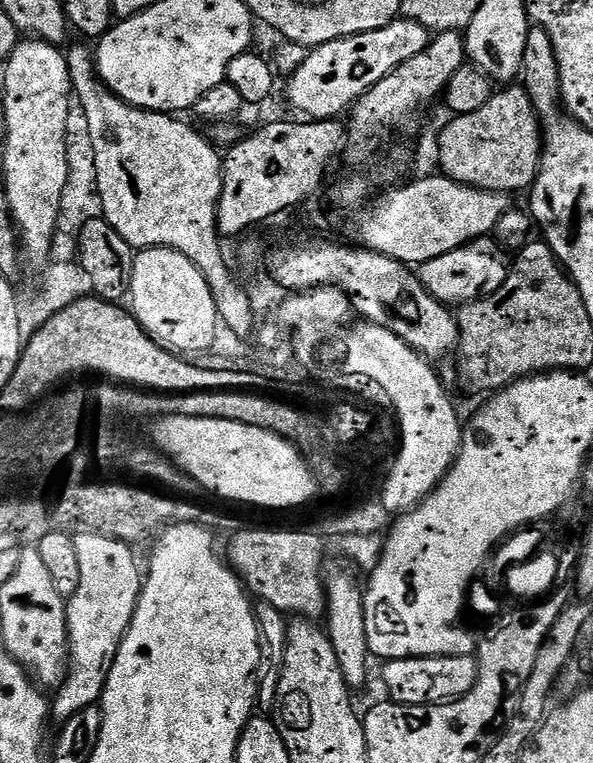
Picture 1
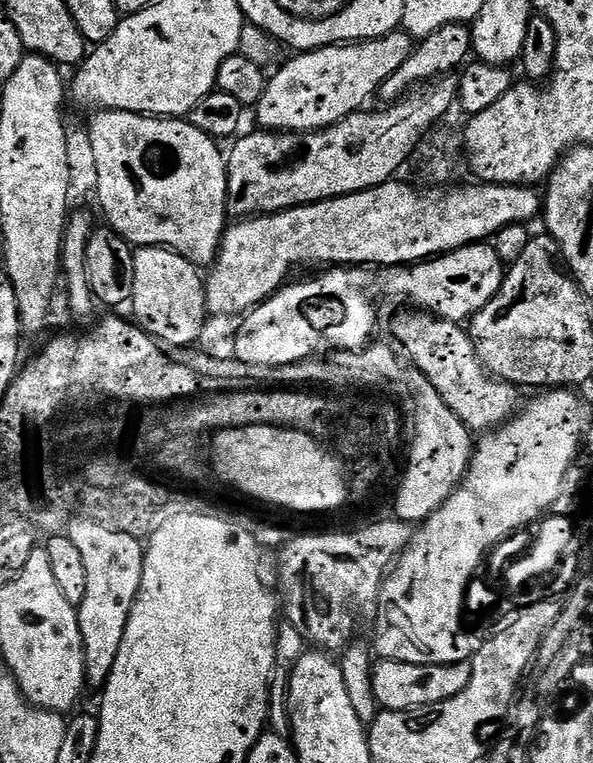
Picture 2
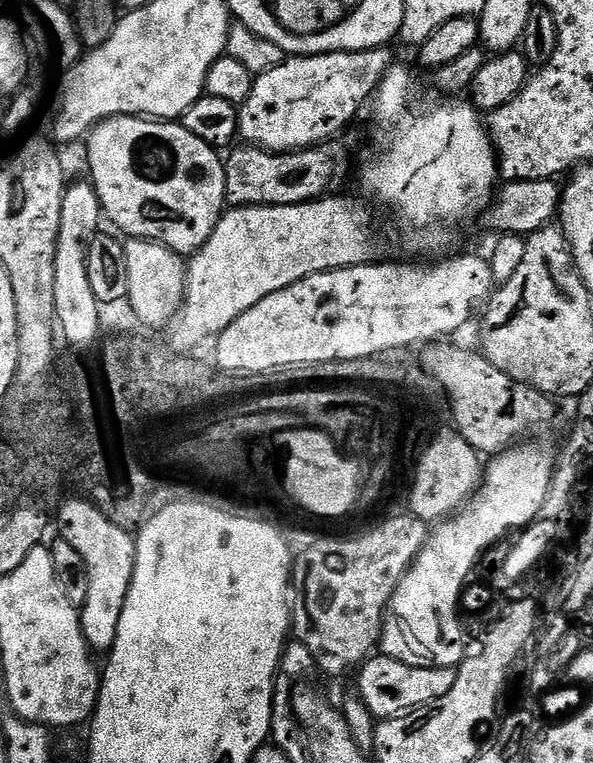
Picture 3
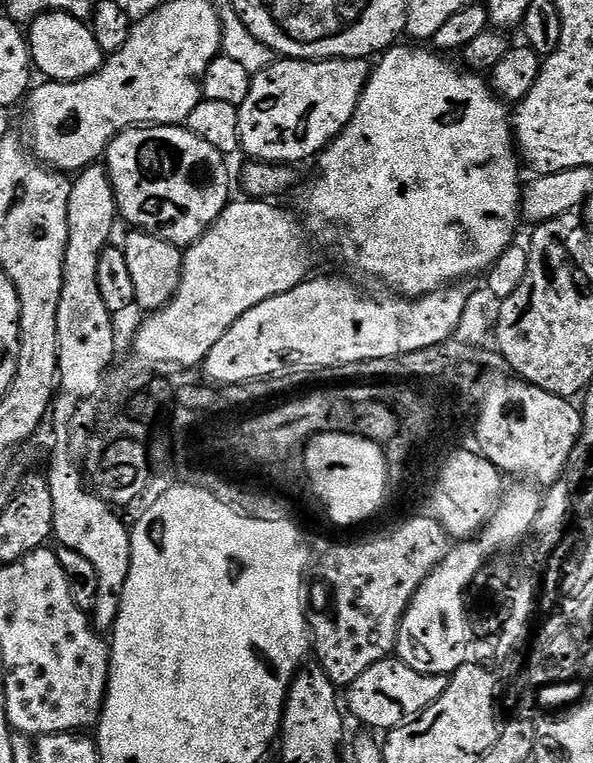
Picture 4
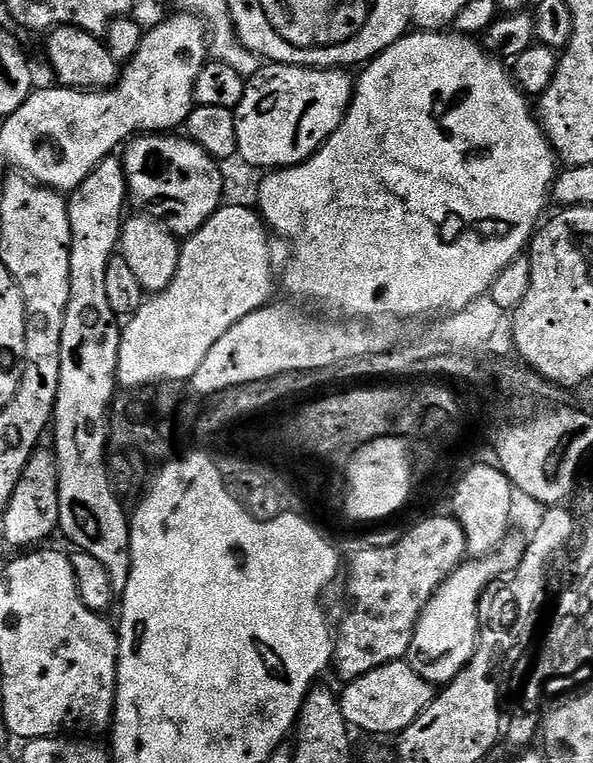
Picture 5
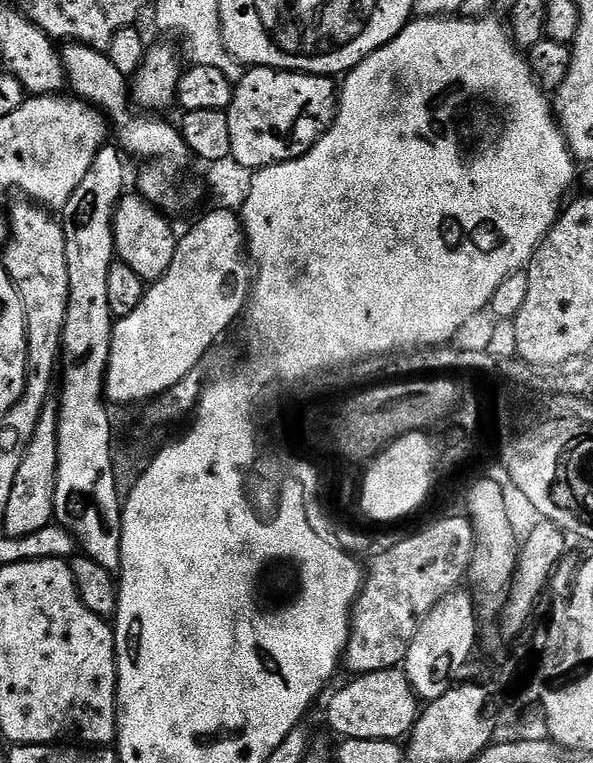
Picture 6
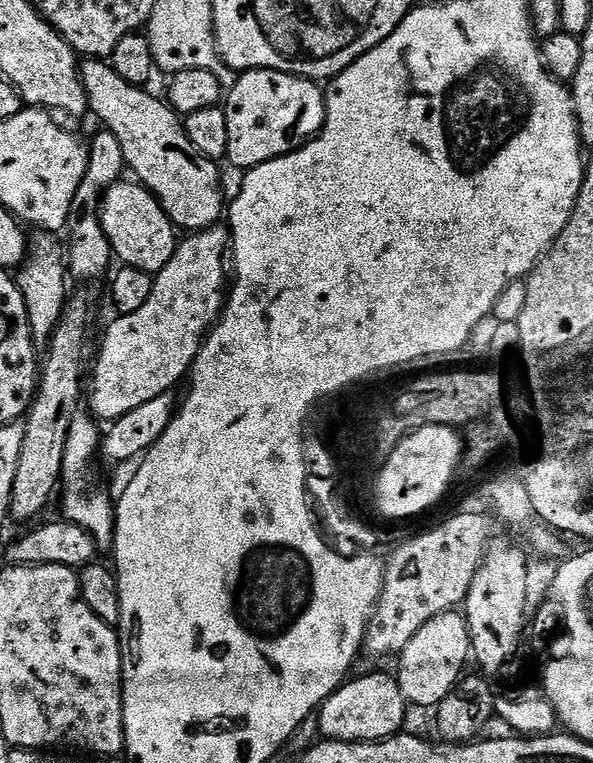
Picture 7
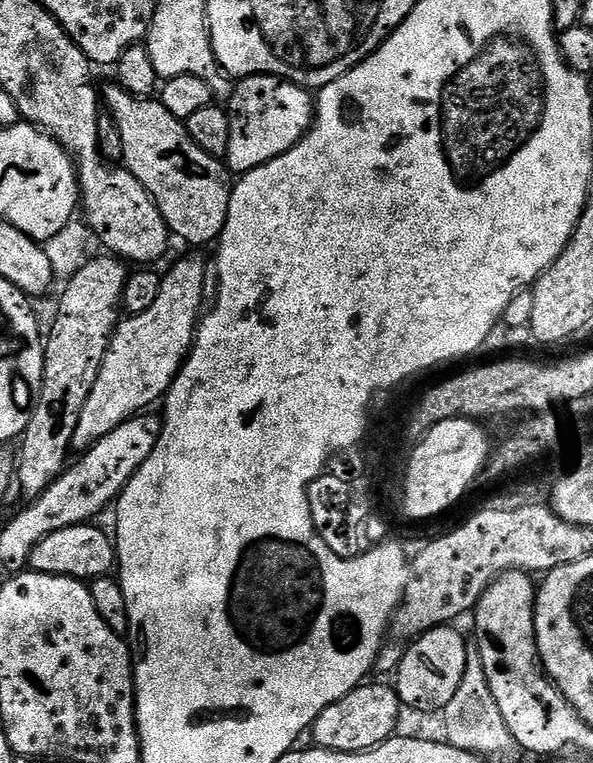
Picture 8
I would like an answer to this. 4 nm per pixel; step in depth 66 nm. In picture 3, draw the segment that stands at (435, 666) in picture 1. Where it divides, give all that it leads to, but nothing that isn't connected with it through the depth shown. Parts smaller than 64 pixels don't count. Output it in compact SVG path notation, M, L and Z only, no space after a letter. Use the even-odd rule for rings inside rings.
M376 654L364 661L358 675L358 691L362 702L366 702L370 714L376 717L377 721L382 721L393 720L395 716L425 708L430 702L443 698L454 686L456 668L415 668L401 660Z

